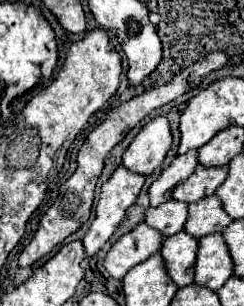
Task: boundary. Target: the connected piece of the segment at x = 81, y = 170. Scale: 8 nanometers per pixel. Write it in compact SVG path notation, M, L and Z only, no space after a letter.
M218 50L208 52L204 58L200 58L200 60L194 62L192 66L184 68L182 72L178 72L168 84L150 88L150 90L146 90L144 94L134 96L134 98L126 100L124 104L120 104L118 108L114 108L114 110L108 114L108 118L106 118L96 130L92 130L92 132L88 134L88 138L84 140L84 144L82 144L82 148L80 148L80 152L78 152L78 166L76 166L74 174L64 182L62 190L58 192L56 202L54 202L54 204L48 208L48 212L42 216L40 226L38 226L38 230L36 230L36 236L34 236L32 242L24 248L24 252L20 254L18 264L20 264L20 266L32 266L36 260L40 260L40 258L44 258L46 254L50 254L52 248L56 248L58 244L62 244L70 234L74 234L74 232L84 224L84 220L88 220L90 210L92 210L92 202L94 202L94 188L96 188L96 182L98 182L98 178L100 178L100 172L102 172L102 168L104 168L104 158L106 158L106 154L124 138L124 134L126 134L130 128L134 128L140 120L144 120L144 116L148 116L152 110L156 110L156 108L160 108L160 106L164 106L164 104L176 100L176 98L182 96L184 92L188 92L188 90L192 88L192 78L190 78L192 72L194 72L194 88L196 88L196 86L202 82L202 78L204 78L206 74L210 74L212 70L222 68L224 64L226 64L226 54L224 54L224 52L218 52Z

